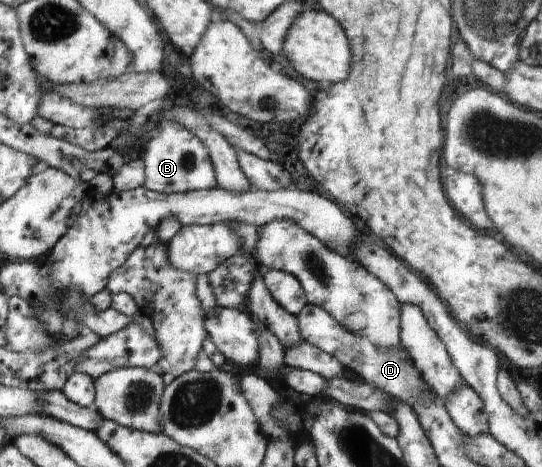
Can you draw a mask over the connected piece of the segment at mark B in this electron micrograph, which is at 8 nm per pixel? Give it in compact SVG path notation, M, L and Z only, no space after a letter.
M159 120L151 124L143 144L145 163L144 187L162 194L213 190L218 187L217 172L208 147L193 132L175 120Z

